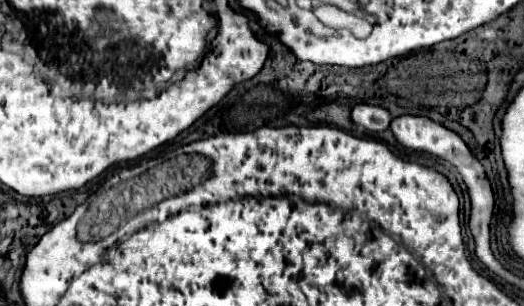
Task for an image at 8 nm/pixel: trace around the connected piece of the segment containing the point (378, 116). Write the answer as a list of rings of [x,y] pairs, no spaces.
[[[357,105],[351,117],[357,125],[363,125],[367,131],[373,131],[373,133],[385,131],[391,123],[389,111],[385,111],[383,107],[371,107],[371,105]]]

